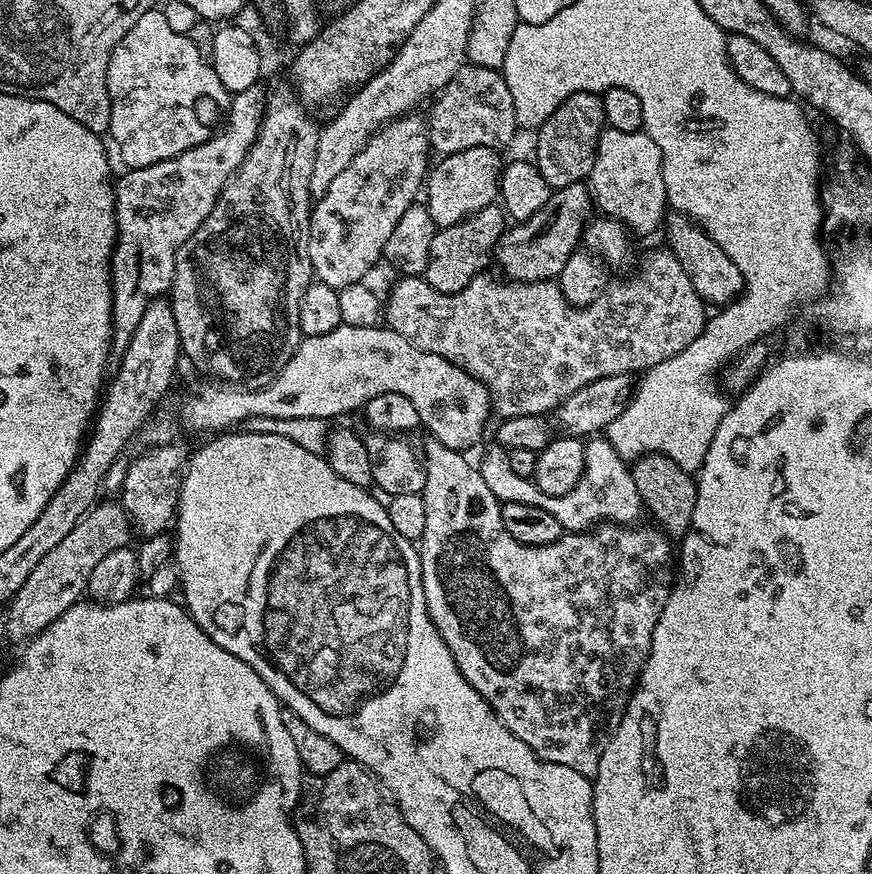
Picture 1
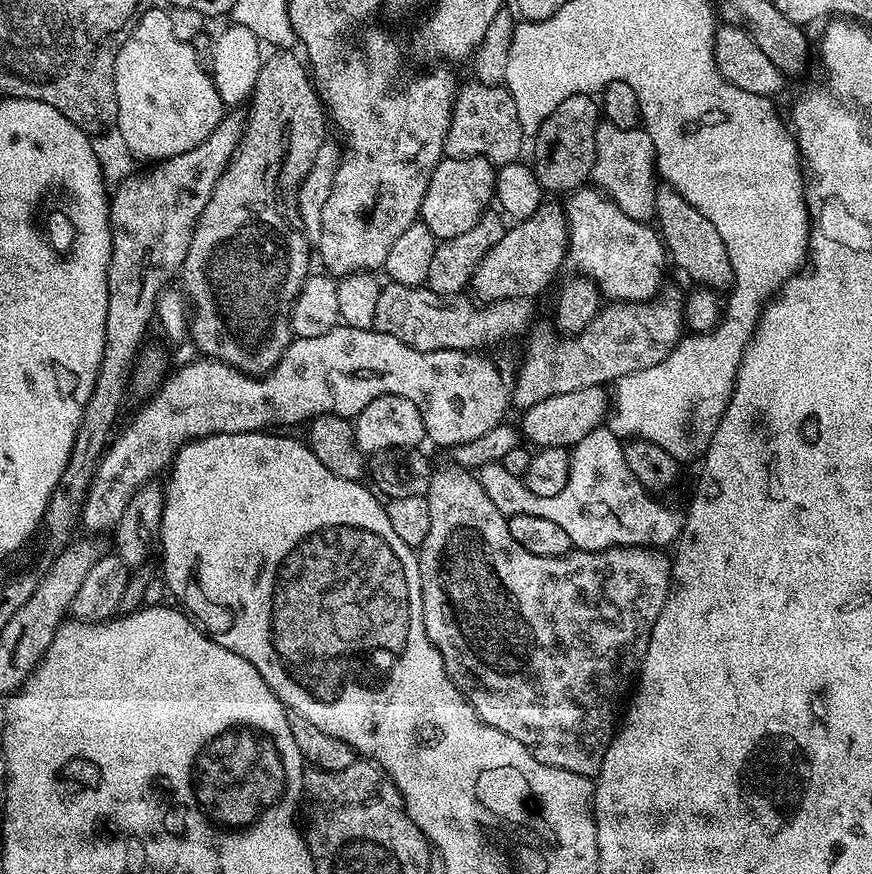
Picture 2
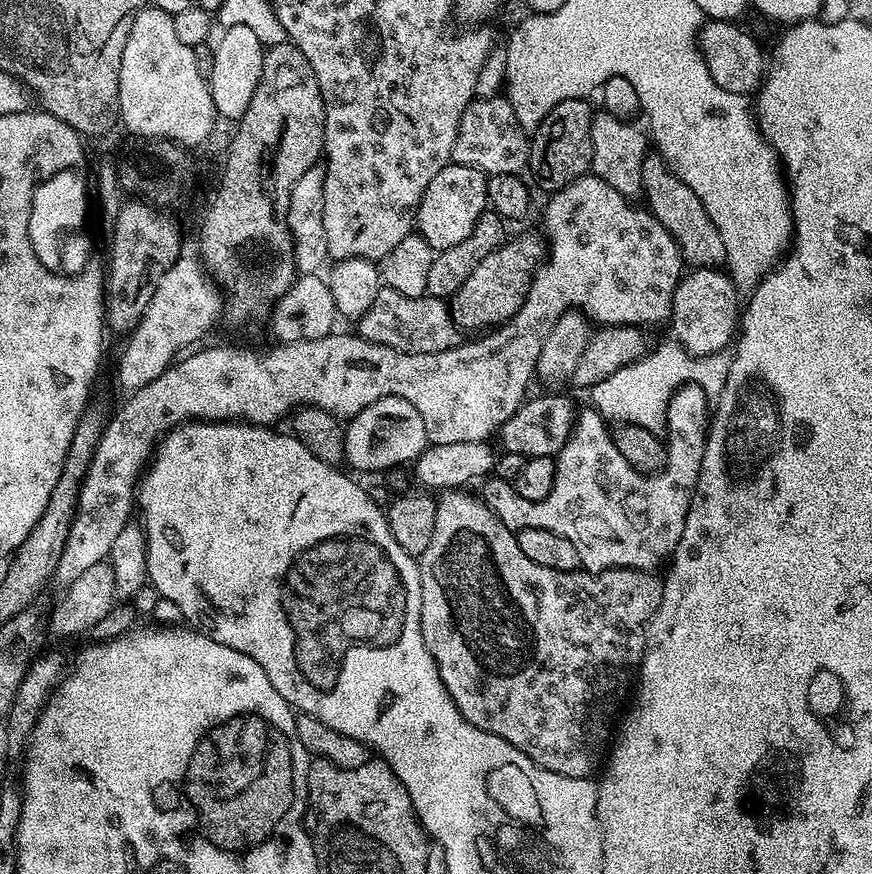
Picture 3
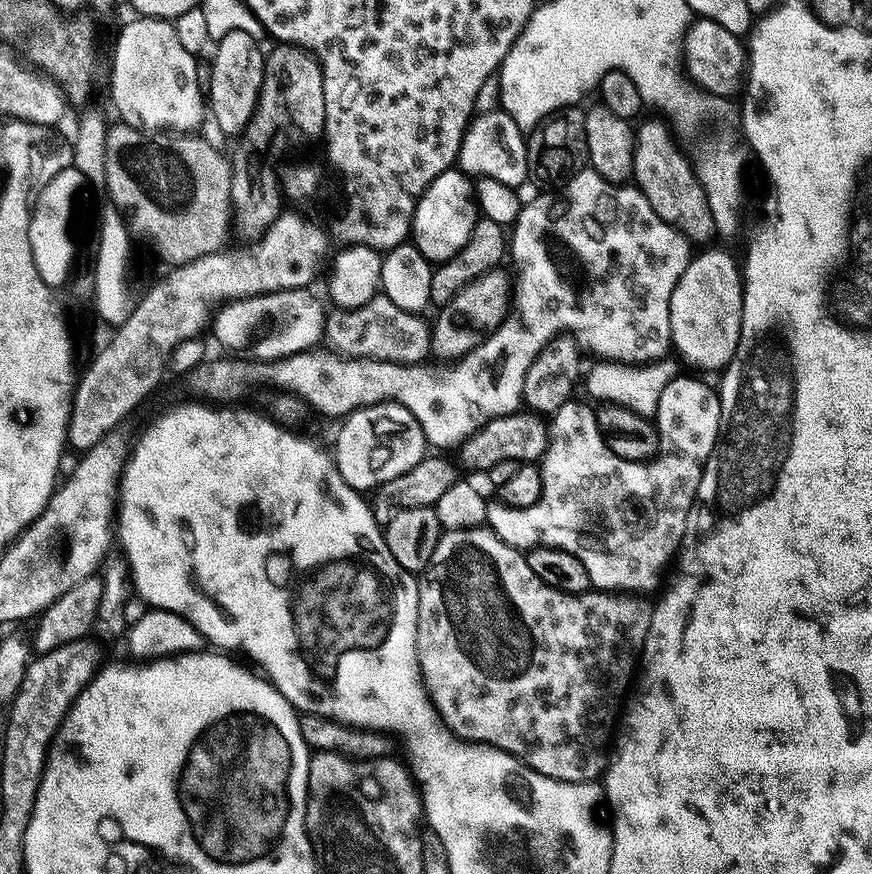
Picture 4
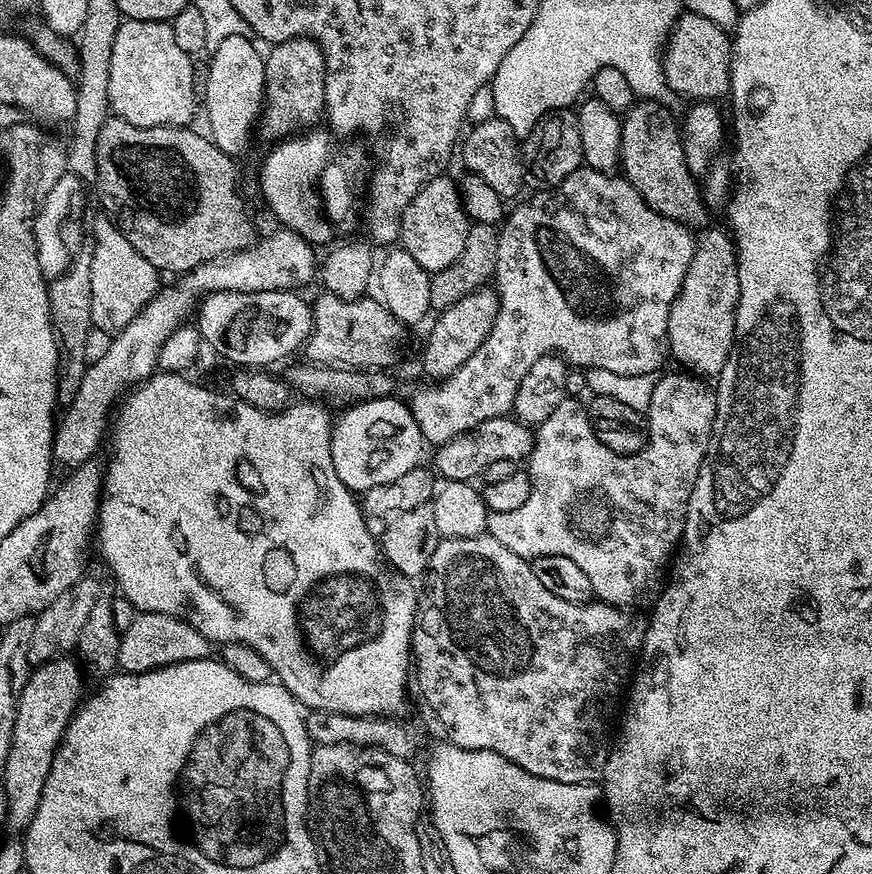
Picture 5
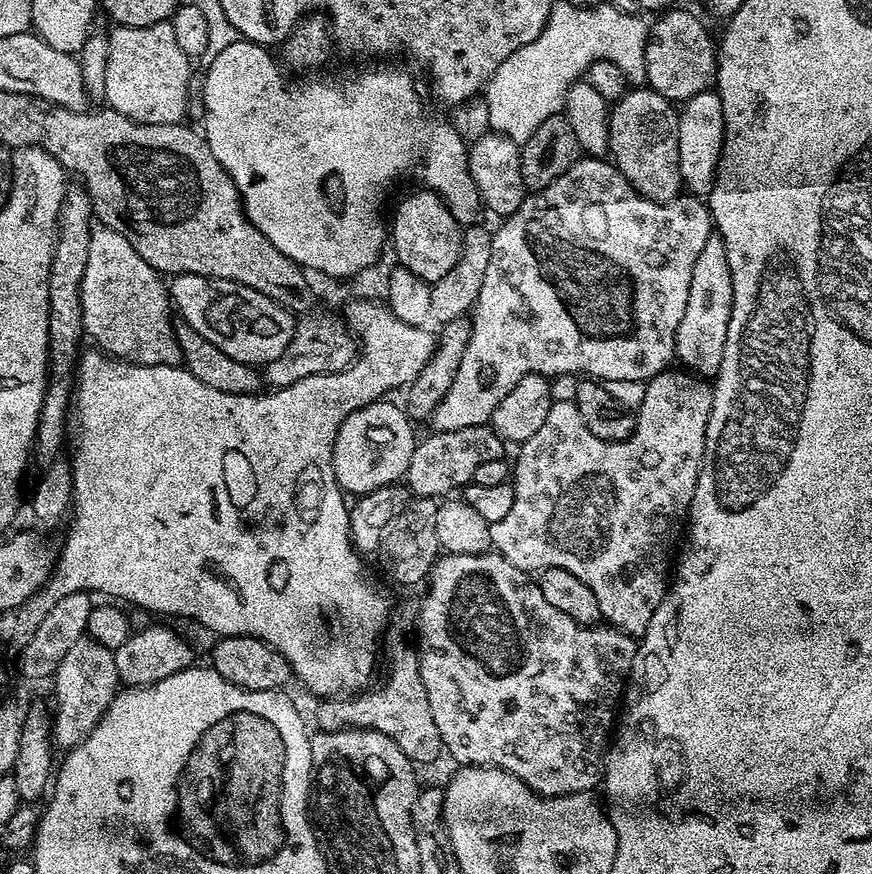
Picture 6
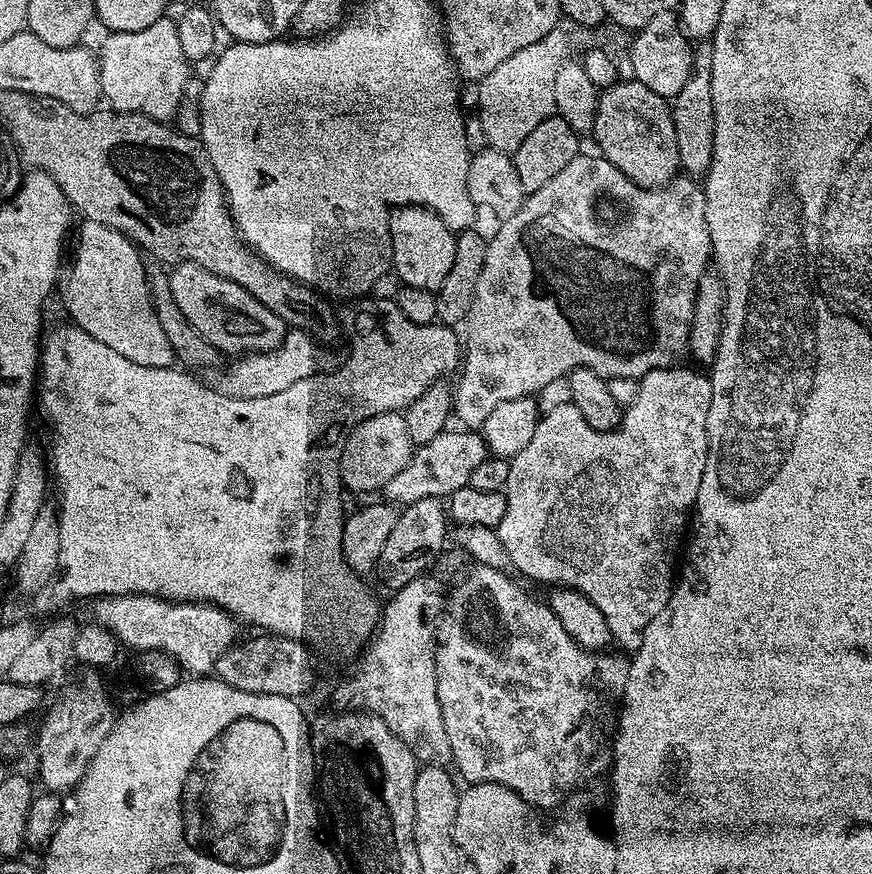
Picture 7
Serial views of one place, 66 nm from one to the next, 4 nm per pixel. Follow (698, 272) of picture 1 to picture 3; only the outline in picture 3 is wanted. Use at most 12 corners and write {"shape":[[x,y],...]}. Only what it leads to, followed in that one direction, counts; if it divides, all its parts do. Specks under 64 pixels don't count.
{"shape":[[659,154],[642,162],[648,211],[689,269],[724,264],[718,226]]}

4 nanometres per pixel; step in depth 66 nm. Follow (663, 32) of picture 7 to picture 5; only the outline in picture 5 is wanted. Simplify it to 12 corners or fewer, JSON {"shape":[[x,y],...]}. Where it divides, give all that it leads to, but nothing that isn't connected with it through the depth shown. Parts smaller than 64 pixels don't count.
{"shape":[[685,11],[662,52],[669,89],[716,102],[732,86],[733,37]]}

